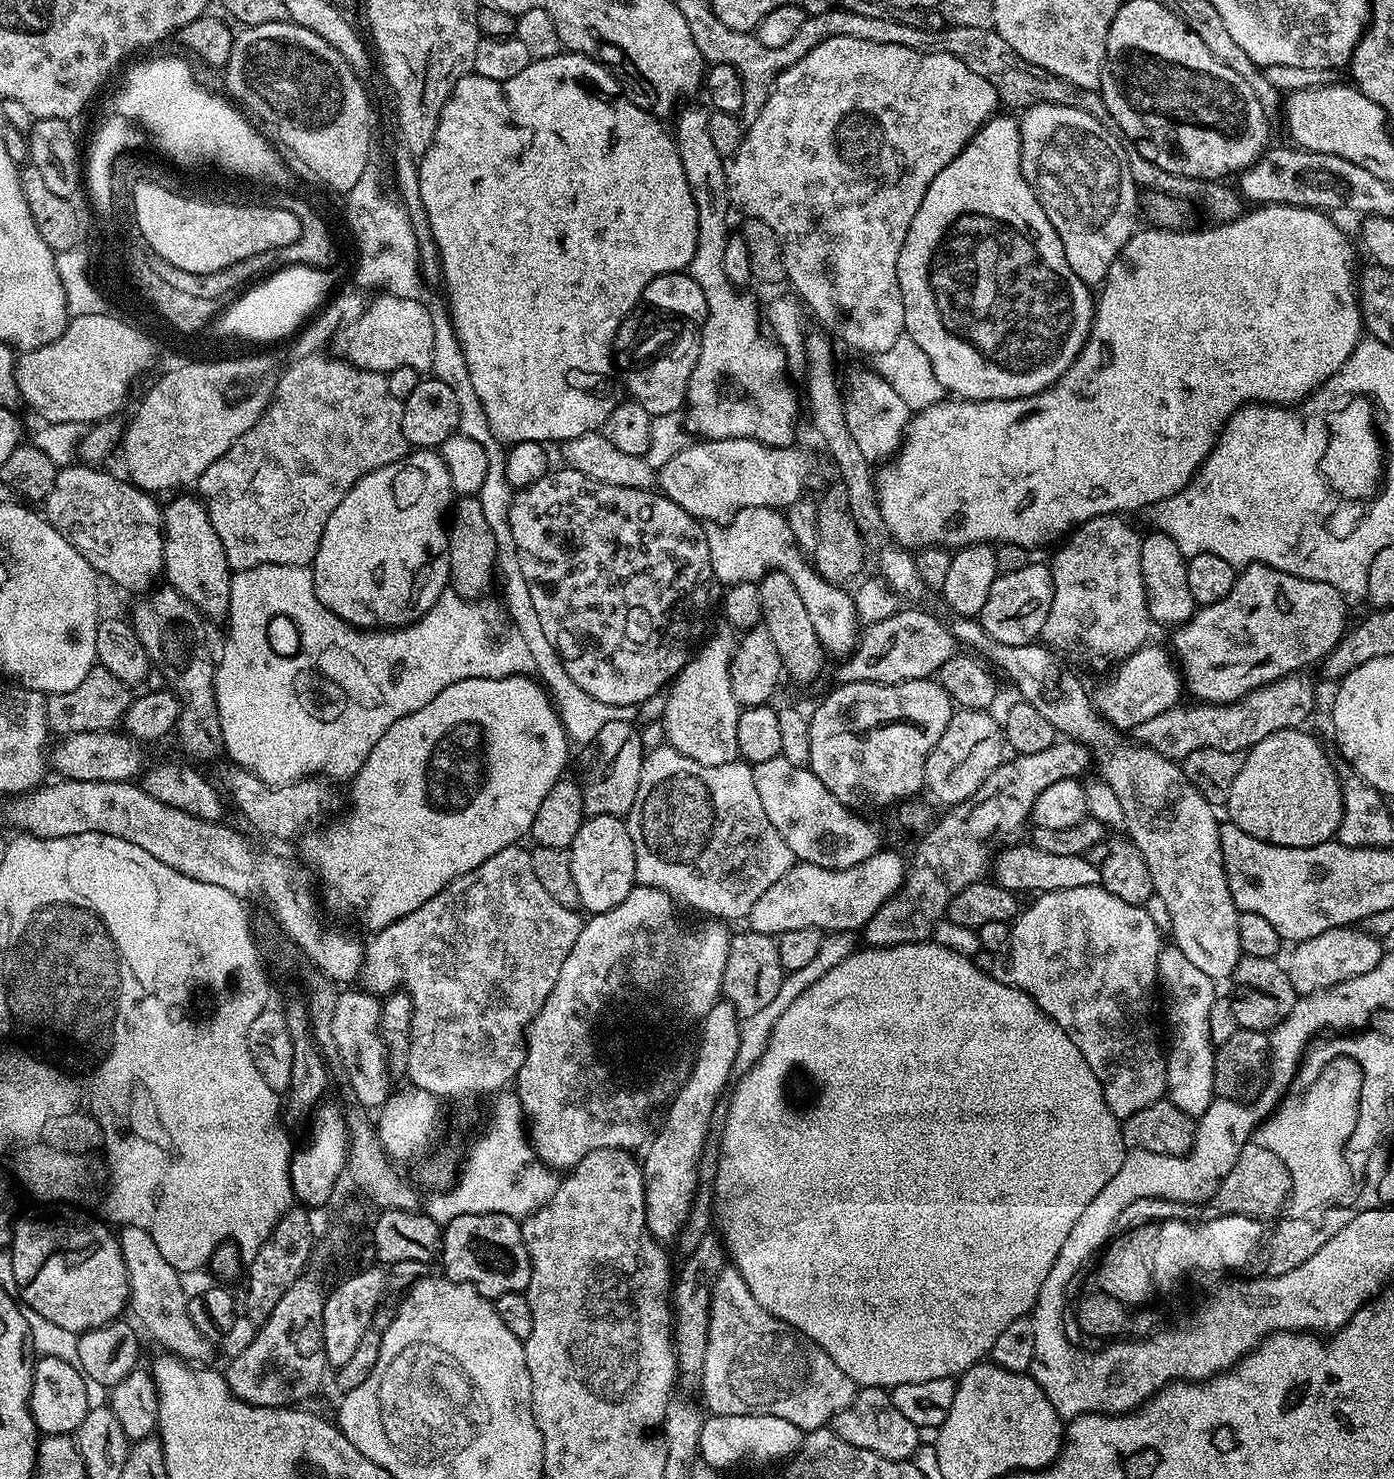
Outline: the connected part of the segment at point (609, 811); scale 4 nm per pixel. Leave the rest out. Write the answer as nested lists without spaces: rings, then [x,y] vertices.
[[[630,721],[609,722],[594,740],[583,745],[580,756],[578,783],[582,790],[582,806],[585,817],[627,817],[634,806],[634,794],[638,794],[638,782],[646,755],[640,737],[640,728]]]

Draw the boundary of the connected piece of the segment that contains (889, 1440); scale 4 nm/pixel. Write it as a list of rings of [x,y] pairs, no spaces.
[[[861,1387],[850,1406],[834,1416],[830,1427],[838,1438],[842,1438],[842,1442],[862,1446],[862,1450],[874,1450],[874,1454],[882,1454],[882,1458],[891,1460],[912,1460],[922,1443],[921,1429],[898,1411],[891,1395],[882,1388]]]

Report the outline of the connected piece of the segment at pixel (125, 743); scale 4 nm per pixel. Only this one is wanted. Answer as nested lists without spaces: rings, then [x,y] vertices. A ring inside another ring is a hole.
[[[120,730],[87,732],[69,736],[59,741],[60,745],[50,752],[50,764],[61,773],[61,777],[78,782],[122,782],[135,781],[145,771],[145,750],[136,740]]]

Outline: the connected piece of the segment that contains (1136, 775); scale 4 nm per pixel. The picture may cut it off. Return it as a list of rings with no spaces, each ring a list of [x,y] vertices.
[[[956,616],[953,621],[950,629],[957,645],[964,647],[965,644],[968,647],[965,649],[989,661],[992,659],[1008,675],[1009,682],[1016,684],[1017,690],[1020,691],[1019,699],[1023,703],[1039,710],[1046,717],[1046,722],[1050,722],[1050,726],[1054,726],[1061,737],[1085,744],[1094,753],[1098,764],[1100,760],[1099,775],[1110,789],[1114,790],[1125,814],[1127,839],[1144,856],[1153,882],[1153,893],[1157,899],[1160,898],[1170,916],[1175,947],[1182,950],[1182,954],[1210,979],[1217,982],[1229,979],[1242,955],[1241,942],[1238,939],[1240,911],[1230,894],[1228,879],[1225,877],[1224,859],[1221,856],[1221,821],[1216,820],[1217,809],[1208,804],[1202,794],[1198,794],[1198,790],[1188,781],[1183,767],[1177,761],[1168,760],[1153,748],[1146,748],[1139,742],[1123,744],[1116,737],[1119,736],[1117,729],[1096,711],[1093,697],[1084,689],[1083,682],[1070,669],[1064,668],[1063,662],[1060,661],[1063,659],[1055,651],[1040,642],[1026,646],[1006,646],[990,638],[980,625],[979,619],[970,616]]]

